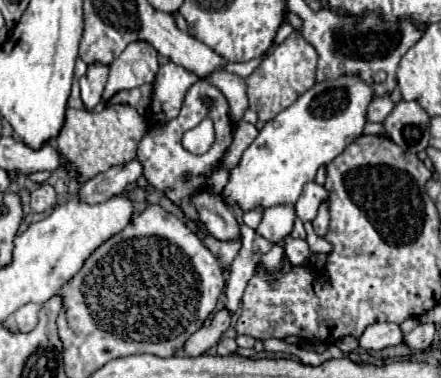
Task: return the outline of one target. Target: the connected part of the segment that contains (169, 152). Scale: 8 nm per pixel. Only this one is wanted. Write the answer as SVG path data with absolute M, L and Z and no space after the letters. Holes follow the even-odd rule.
M192 85L186 93L180 115L176 119L168 121L164 127L150 129L144 135L144 139L138 145L138 161L142 163L144 177L150 183L150 187L166 193L174 203L178 203L182 207L182 211L192 221L198 223L198 215L196 215L196 209L190 203L190 195L206 189L208 173L212 173L218 167L218 163L224 157L230 143L232 143L232 121L230 121L230 115L228 115L228 107L198 107L198 85ZM204 117L212 119L214 131L216 131L216 141L212 143L212 147L204 155L192 155L192 153L182 149L182 143L180 143L182 133L196 127Z

